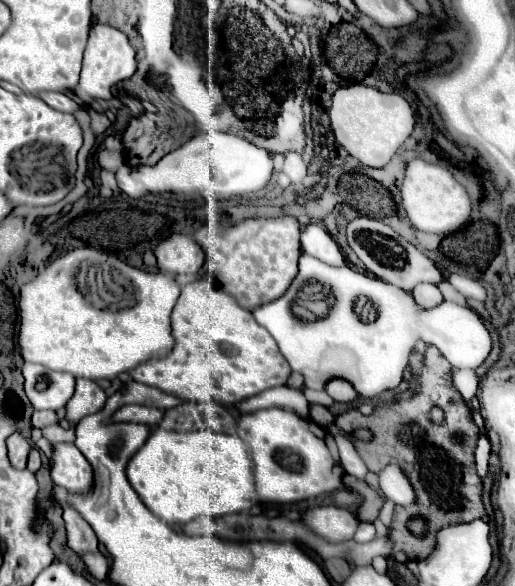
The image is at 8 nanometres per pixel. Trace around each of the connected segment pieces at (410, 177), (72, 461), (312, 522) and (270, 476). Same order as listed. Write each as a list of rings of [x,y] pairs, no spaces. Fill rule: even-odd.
[[[422,158],[410,160],[406,164],[400,196],[408,220],[416,230],[446,236],[448,232],[456,232],[470,222],[470,198],[464,186],[458,184],[456,178],[450,174],[450,170],[444,166],[424,162]]]
[[[70,442],[52,444],[50,476],[54,484],[64,486],[74,494],[82,494],[92,488],[92,468],[82,452]]]
[[[330,504],[330,506],[316,506],[306,510],[304,524],[308,530],[318,534],[326,542],[342,544],[352,540],[358,528],[358,518],[348,508]]]
[[[282,408],[242,414],[236,434],[248,444],[254,462],[256,494],[262,502],[300,502],[342,488],[342,464],[334,438],[326,428]]]

